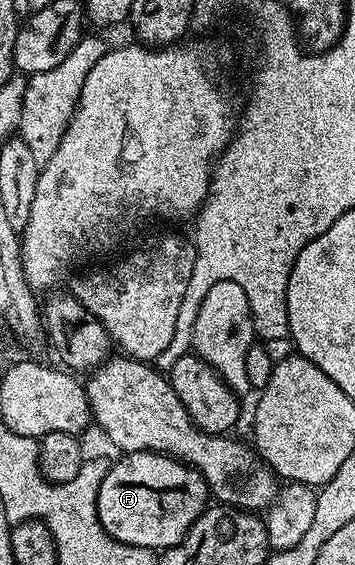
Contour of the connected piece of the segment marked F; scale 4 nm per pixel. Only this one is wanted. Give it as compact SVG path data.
M129 451L119 458L117 463L113 462L109 466L96 498L96 515L104 526L104 532L111 539L135 547L167 549L181 543L188 536L196 518L210 503L208 485L203 475L192 470L188 464L173 459L171 455L159 455L156 451Z

